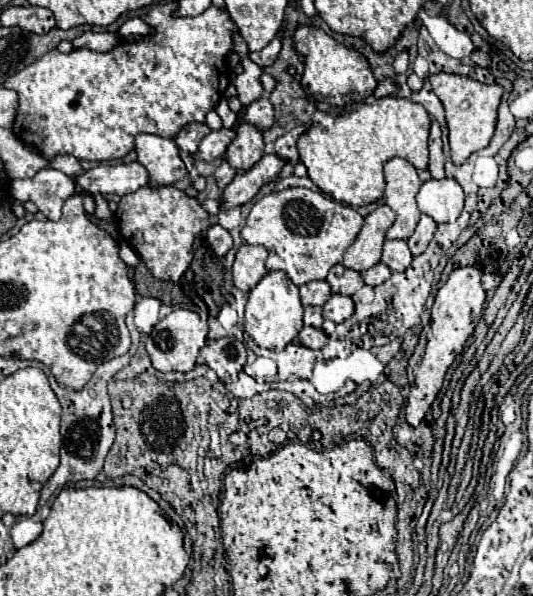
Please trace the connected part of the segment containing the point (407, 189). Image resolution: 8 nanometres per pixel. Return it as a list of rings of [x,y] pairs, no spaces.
[[[394,157],[384,165],[384,177],[386,177],[384,201],[396,213],[396,221],[388,229],[386,237],[408,239],[414,233],[416,223],[420,219],[420,211],[416,207],[414,197],[422,181],[418,179],[414,165],[402,157]]]

